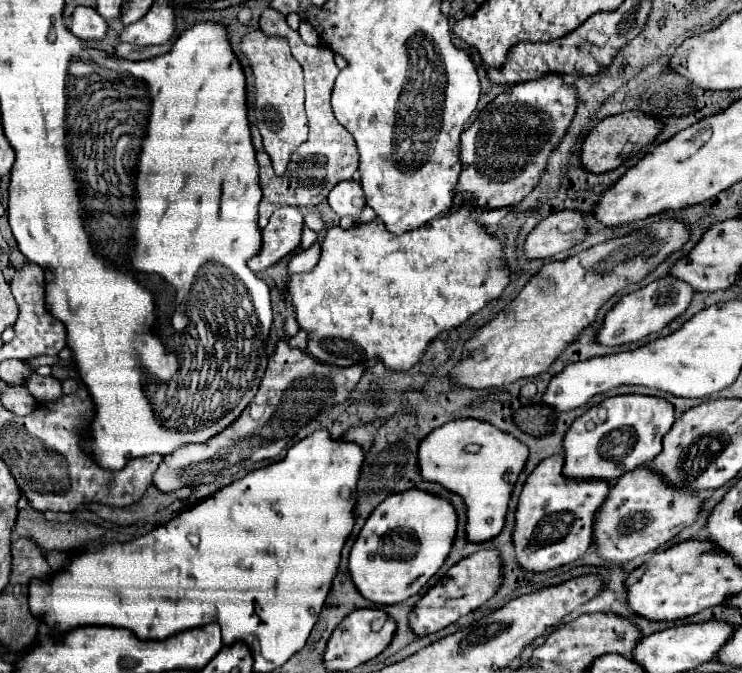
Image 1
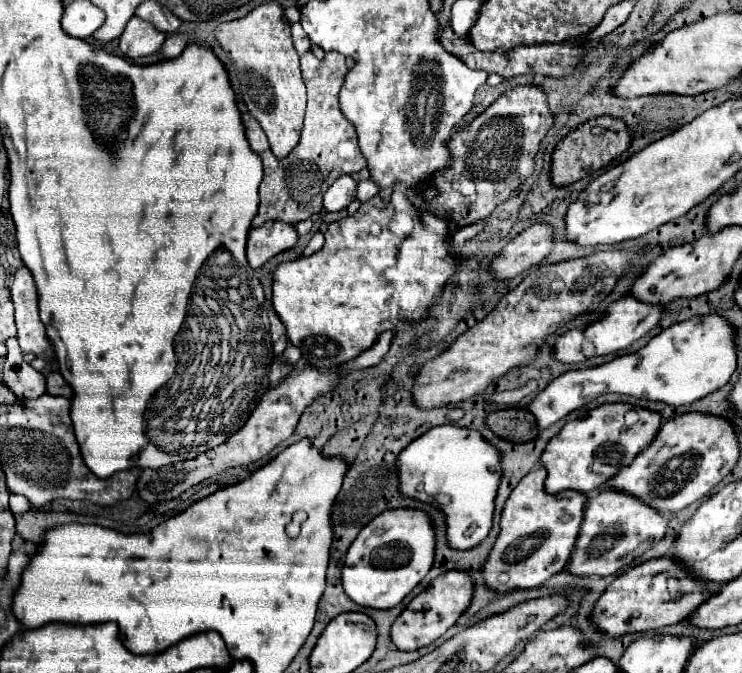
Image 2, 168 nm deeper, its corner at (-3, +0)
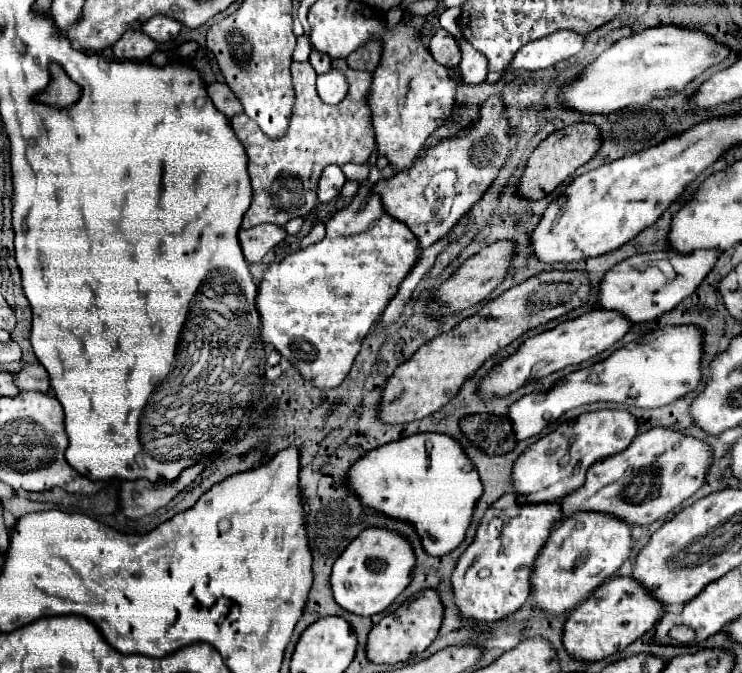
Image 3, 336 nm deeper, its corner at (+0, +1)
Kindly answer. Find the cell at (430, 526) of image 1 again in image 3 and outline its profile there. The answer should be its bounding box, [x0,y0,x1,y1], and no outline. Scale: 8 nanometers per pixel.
[330,528,414,616]

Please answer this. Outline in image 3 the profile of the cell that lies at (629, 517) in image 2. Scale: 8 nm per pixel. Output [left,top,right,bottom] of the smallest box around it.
[532,512,632,616]

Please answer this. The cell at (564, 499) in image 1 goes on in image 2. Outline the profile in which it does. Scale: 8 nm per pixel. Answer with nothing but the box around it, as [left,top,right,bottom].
[483,467,587,593]

